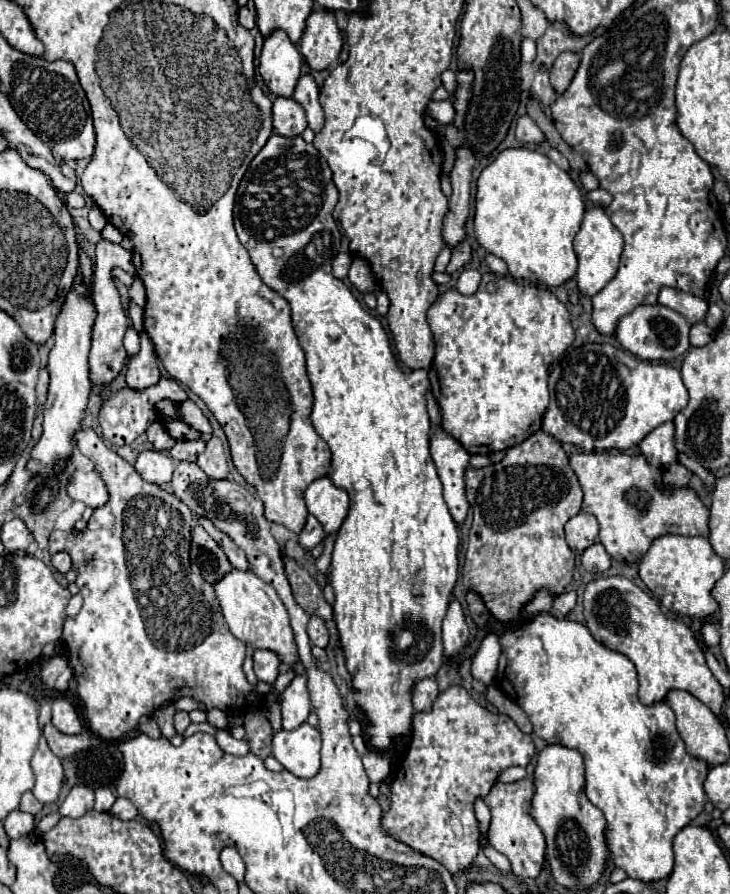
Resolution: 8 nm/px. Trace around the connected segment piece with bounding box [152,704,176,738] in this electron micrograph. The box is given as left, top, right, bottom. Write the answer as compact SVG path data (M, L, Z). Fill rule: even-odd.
M170 704L158 708L152 718L158 722L158 728L160 728L162 736L170 738L170 736L176 734L176 732L174 732L174 724L172 724L172 706L170 706Z

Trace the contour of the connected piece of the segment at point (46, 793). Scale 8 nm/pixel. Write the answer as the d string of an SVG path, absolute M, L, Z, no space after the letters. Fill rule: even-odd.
M40 738L38 750L32 758L32 772L36 778L36 784L32 788L32 794L36 796L36 800L42 804L56 802L60 796L64 772L62 772L60 758L50 752L44 738Z

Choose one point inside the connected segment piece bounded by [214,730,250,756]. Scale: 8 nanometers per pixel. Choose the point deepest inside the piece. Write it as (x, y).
(236, 747)

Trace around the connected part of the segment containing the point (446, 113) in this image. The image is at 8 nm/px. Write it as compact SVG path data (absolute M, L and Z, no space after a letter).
M430 100L428 104L430 108L430 114L434 120L438 120L440 124L450 124L452 122L452 116L454 116L454 108L452 108L452 102L450 100L442 100L442 102L436 102Z

